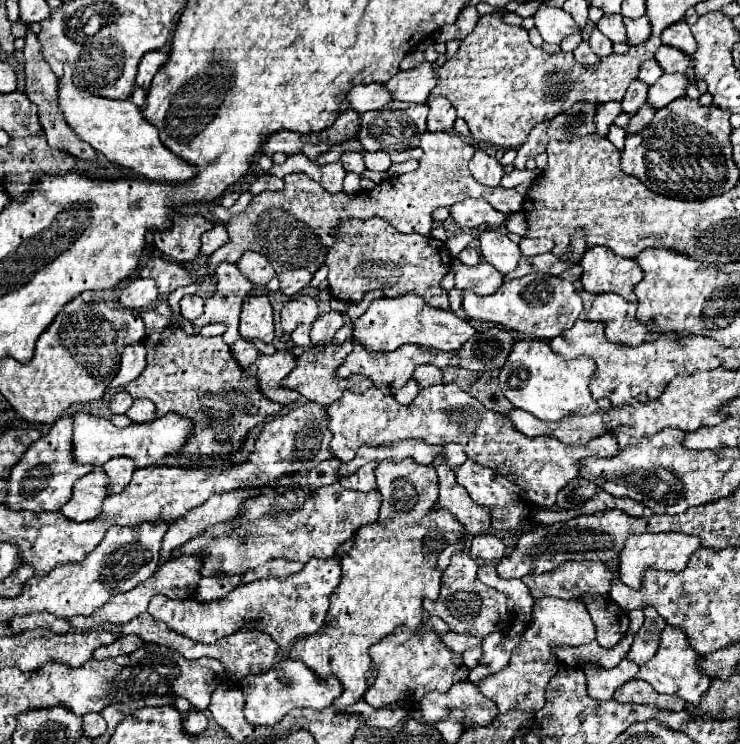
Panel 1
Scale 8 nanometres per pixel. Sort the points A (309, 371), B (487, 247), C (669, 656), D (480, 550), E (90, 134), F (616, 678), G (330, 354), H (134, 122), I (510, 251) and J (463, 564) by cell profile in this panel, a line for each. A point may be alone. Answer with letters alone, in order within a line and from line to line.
A G
B I
C
D
E H
F
J

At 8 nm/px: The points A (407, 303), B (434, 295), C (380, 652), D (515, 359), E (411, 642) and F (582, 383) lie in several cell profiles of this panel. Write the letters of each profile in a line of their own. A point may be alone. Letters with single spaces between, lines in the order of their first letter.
A
B
C E
D F

